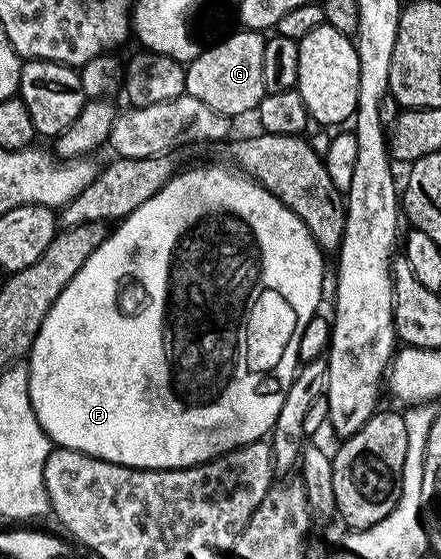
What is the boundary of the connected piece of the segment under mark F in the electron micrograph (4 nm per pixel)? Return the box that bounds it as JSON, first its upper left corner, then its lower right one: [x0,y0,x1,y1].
[28,167,324,471]

